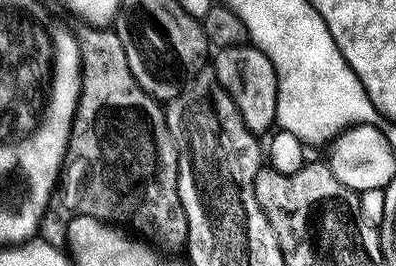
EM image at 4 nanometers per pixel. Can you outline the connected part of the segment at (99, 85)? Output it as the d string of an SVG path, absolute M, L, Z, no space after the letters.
M89 25L79 28L76 55L82 60L82 73L74 120L62 173L50 195L50 206L42 215L38 235L48 245L62 247L67 223L77 215L91 215L125 225L131 232L159 244L185 244L188 221L178 192L180 152L166 123L163 104L132 77L117 31Z

